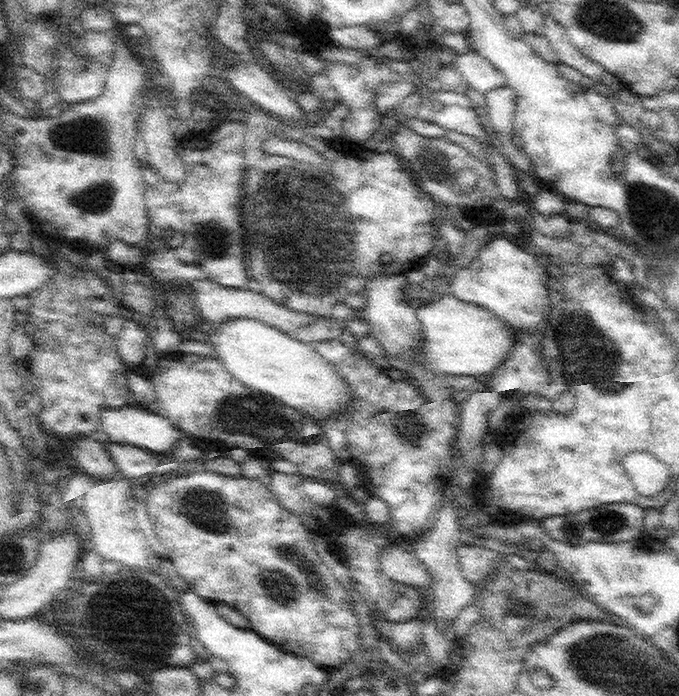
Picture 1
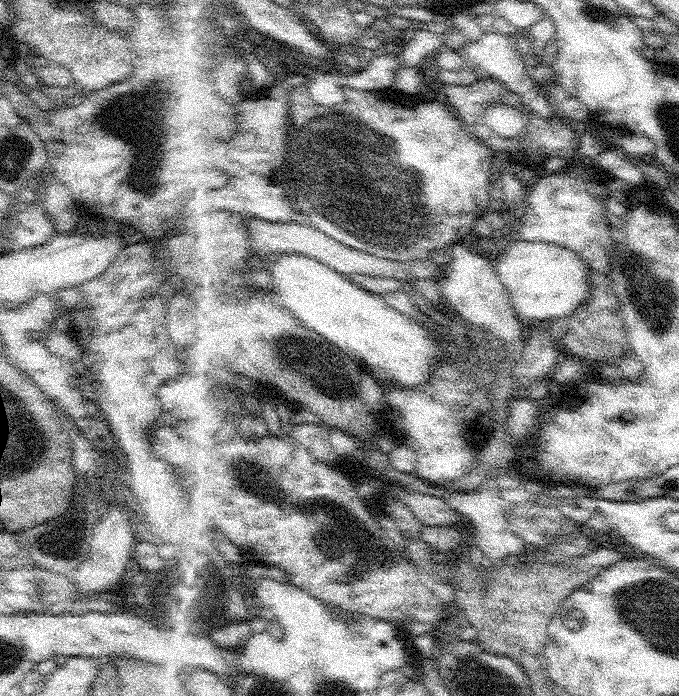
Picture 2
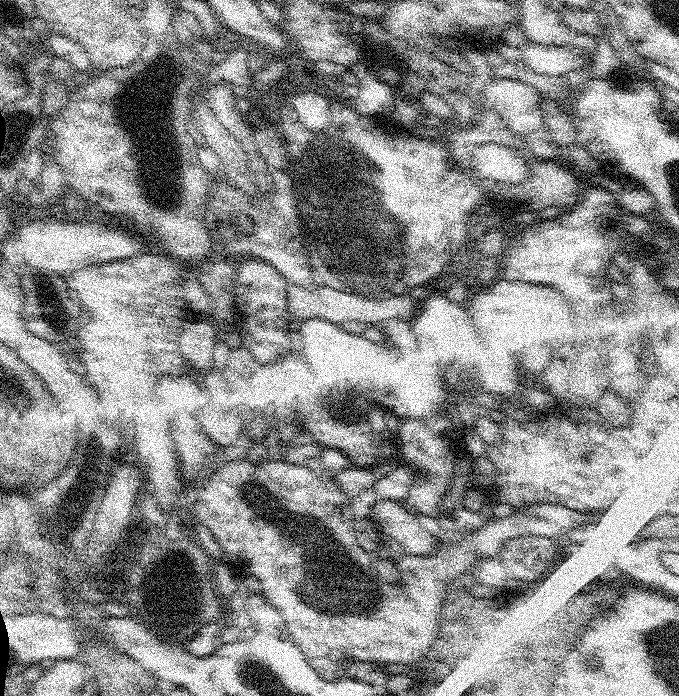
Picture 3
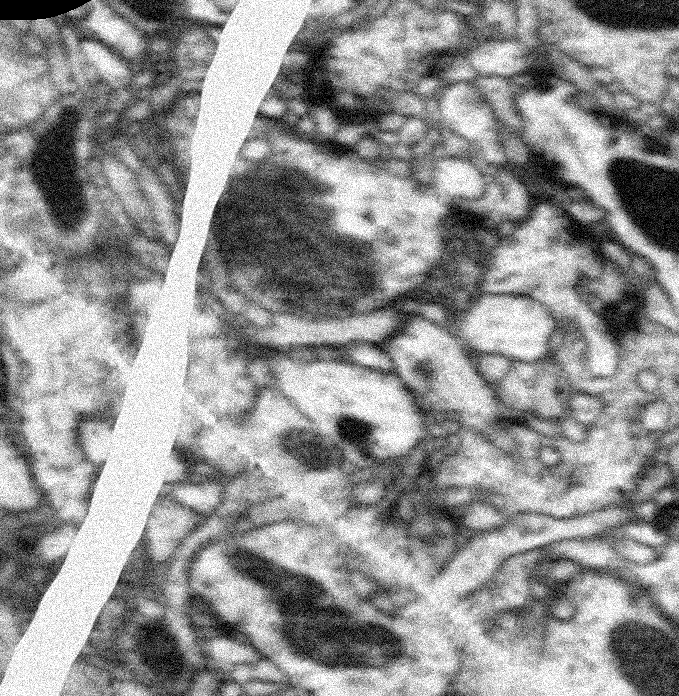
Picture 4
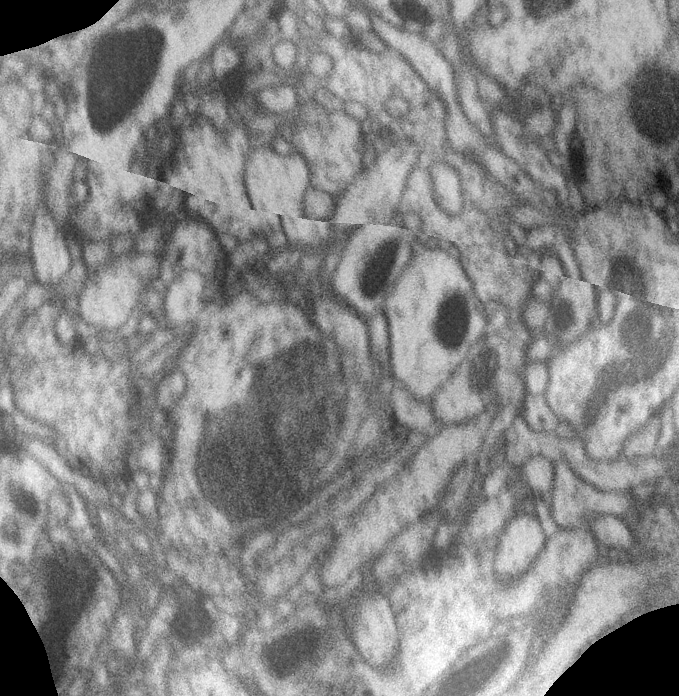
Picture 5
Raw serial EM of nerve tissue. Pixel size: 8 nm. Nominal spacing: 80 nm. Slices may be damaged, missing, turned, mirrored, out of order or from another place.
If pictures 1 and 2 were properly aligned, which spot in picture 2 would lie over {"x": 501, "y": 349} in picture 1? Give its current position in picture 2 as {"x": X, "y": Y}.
{"x": 566, "y": 291}

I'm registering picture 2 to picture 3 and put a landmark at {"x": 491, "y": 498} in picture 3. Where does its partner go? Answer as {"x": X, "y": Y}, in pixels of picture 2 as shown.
{"x": 510, "y": 474}

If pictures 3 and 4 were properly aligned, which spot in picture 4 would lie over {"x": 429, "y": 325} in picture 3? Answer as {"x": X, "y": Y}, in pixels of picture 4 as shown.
{"x": 404, "y": 340}

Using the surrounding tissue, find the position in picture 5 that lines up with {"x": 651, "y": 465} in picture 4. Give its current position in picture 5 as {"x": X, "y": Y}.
{"x": 362, "y": 32}

